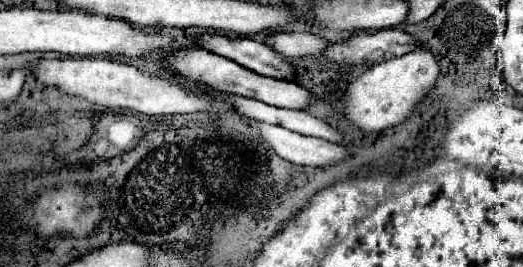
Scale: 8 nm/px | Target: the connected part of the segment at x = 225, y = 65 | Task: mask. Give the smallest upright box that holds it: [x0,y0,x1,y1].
[167,49,315,109]

